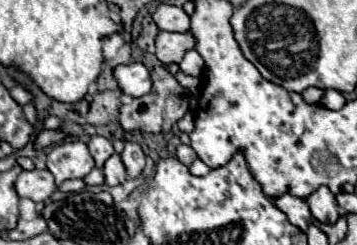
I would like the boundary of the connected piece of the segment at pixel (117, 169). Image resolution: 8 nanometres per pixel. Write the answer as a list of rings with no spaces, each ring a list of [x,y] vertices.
[[[114,154],[114,156],[110,156],[106,160],[104,176],[106,176],[108,186],[118,186],[118,184],[122,184],[126,180],[126,168],[124,168],[124,164],[122,164],[118,154]]]

